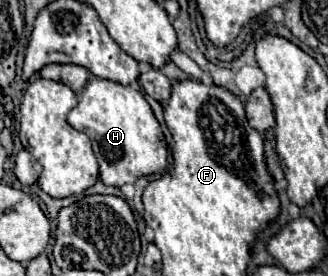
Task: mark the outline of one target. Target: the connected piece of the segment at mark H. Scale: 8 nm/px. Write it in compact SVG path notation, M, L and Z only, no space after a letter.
M90 79L82 91L78 105L68 113L68 123L88 133L100 165L100 179L104 185L122 187L134 183L138 177L162 173L168 167L168 145L164 133L144 99L142 91L130 85L120 85L108 79Z

